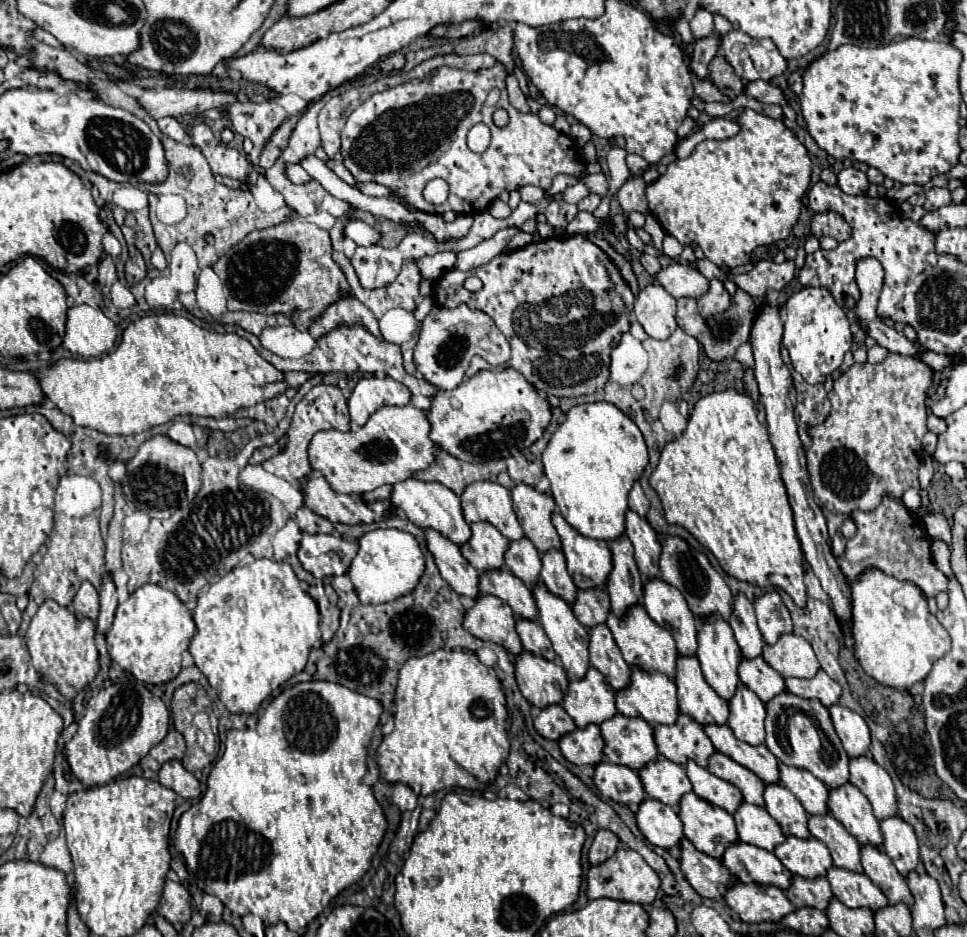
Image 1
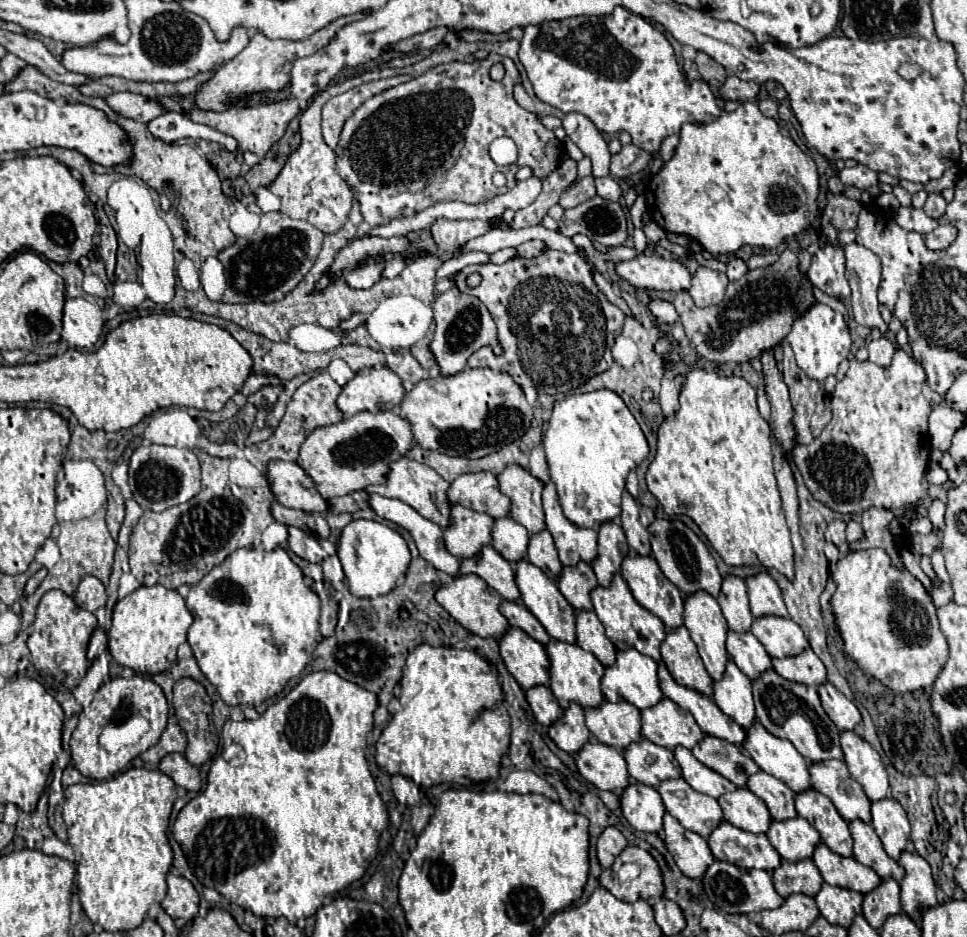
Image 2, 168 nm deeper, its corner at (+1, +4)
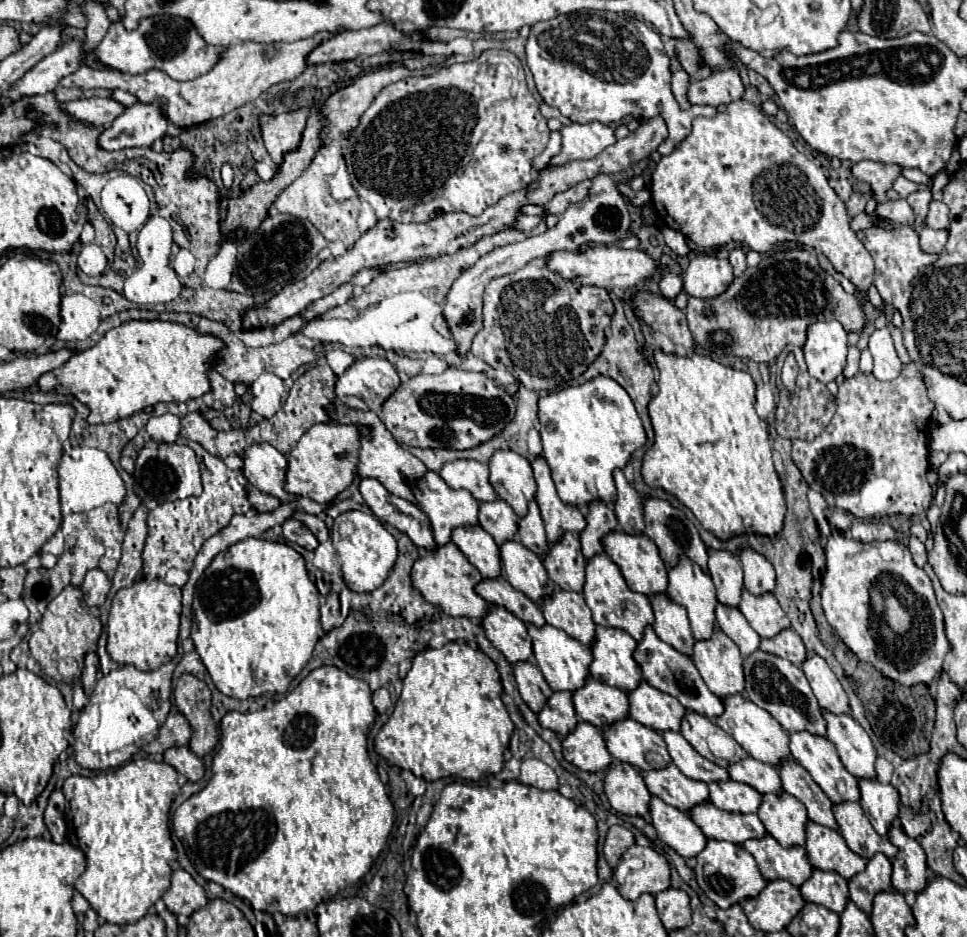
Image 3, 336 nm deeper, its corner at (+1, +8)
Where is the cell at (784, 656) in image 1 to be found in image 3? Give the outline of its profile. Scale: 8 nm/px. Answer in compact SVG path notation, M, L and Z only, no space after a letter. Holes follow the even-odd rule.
M744 590L738 610L744 614L748 624L762 638L774 638L778 632L782 632L782 630L792 626L788 616L780 608L778 600L774 598L774 594L750 596L750 592Z

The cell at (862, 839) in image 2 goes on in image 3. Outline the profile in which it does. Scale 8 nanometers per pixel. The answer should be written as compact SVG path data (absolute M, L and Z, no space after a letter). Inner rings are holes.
M858 802L836 804L834 816L836 816L836 822L840 826L840 832L848 844L848 848L854 854L858 854L862 858L872 858L874 854L882 852L890 860L896 858L898 848L894 848L894 844L890 844L890 840L876 834L876 830L868 822L868 818Z

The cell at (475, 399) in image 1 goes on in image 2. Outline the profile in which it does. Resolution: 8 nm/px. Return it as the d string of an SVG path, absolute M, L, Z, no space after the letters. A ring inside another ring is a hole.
M476 368L454 376L420 380L406 392L400 404L400 416L410 422L418 446L448 456L482 458L518 440L530 428L532 408L522 388L508 374Z

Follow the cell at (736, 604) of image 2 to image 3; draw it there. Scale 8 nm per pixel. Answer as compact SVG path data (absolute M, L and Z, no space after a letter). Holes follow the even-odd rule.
M708 550L710 558L708 558L708 568L710 568L710 578L716 586L716 594L720 604L724 606L738 606L742 600L742 562L732 556L730 552L722 550Z

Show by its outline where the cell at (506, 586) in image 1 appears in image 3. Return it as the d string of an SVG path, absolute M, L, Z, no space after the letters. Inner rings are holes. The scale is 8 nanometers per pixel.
M480 526L456 528L452 532L452 542L468 558L468 562L480 570L484 578L498 578L502 574L500 548Z

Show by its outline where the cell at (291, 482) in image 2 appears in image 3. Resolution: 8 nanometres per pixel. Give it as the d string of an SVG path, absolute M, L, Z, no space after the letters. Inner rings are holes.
M254 444L244 454L244 476L246 480L264 494L276 496L284 502L296 502L298 496L286 492L288 460L270 444Z

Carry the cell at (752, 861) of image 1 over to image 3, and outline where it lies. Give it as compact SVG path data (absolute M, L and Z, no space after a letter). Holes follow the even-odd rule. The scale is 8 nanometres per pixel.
M712 802L696 806L690 812L690 818L710 840L744 844L746 840L762 840L768 836L764 824L756 814L732 814L716 808Z

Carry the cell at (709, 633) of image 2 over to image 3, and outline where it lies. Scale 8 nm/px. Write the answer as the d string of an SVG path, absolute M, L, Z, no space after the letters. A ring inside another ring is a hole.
M682 560L678 568L668 570L668 598L684 606L696 640L710 640L716 628L716 590L712 578L698 564Z

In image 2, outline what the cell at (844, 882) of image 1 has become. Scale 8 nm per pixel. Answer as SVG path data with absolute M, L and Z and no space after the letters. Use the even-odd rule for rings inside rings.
M818 844L812 856L824 882L856 892L870 892L880 884L880 876L870 868L852 858L838 856L826 844Z

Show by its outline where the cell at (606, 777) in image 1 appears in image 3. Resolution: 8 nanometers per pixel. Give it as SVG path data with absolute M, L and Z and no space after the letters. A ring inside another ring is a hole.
M578 722L574 732L562 740L562 752L570 764L586 772L606 772L612 764L602 730L586 722Z

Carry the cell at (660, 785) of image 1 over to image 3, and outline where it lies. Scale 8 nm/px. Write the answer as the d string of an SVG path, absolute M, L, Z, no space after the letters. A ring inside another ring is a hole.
M632 718L612 724L604 730L604 736L612 758L632 764L640 772L662 770L672 764L662 734L638 724Z

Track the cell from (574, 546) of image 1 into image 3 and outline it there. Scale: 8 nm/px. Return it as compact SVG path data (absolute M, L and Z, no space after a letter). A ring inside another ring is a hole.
M542 458L534 460L532 468L534 468L536 484L538 484L536 502L540 506L540 514L542 514L544 526L546 526L546 534L548 534L548 542L558 544L560 538L564 536L564 532L574 532L578 536L586 528L586 518L582 516L582 512L574 506L564 504L558 498L558 492L554 488L554 480L552 480L552 474L550 474L546 460L542 460Z

